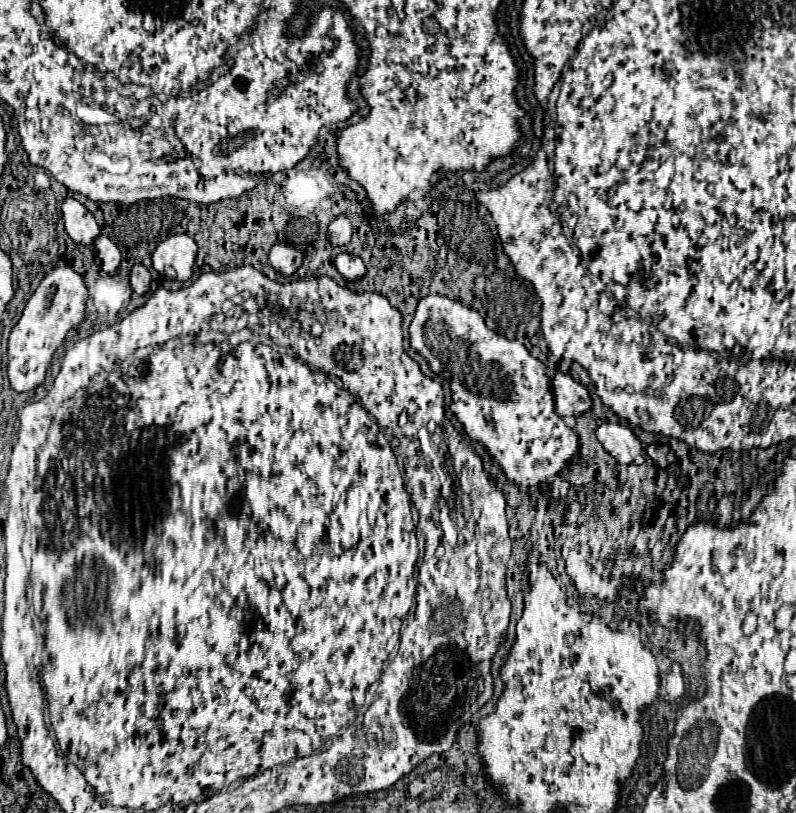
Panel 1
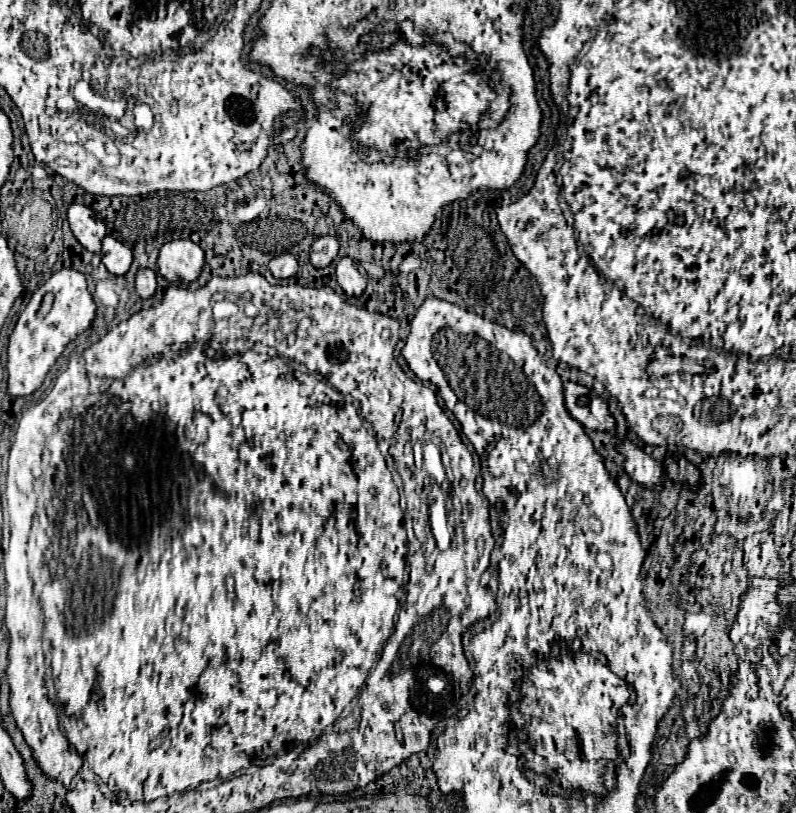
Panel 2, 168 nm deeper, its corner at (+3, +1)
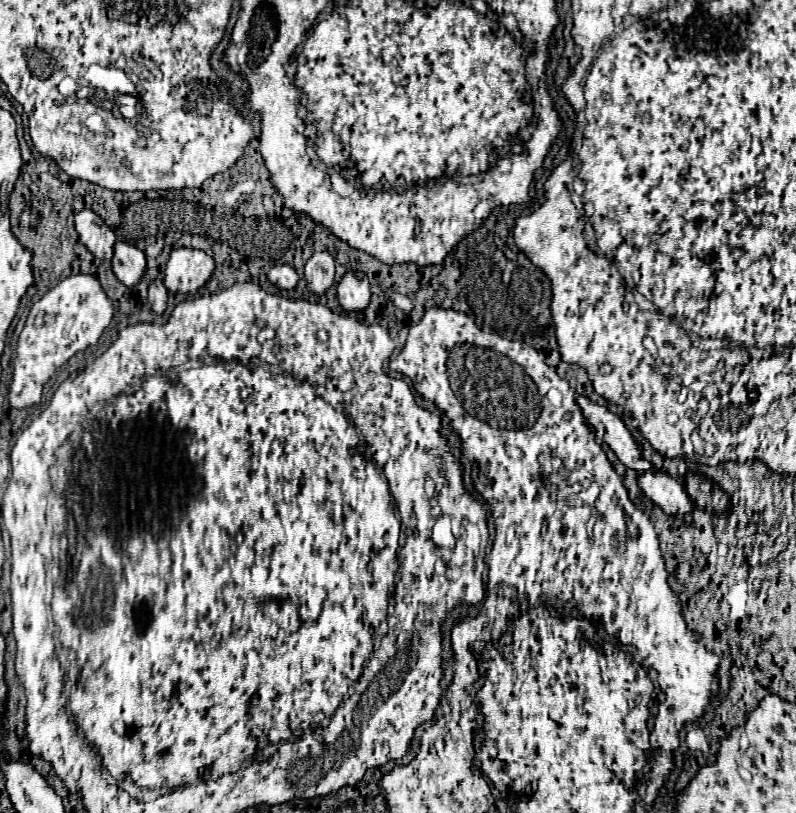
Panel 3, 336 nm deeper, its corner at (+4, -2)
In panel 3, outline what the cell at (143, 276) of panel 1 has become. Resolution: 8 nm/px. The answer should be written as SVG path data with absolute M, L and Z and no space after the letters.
M153 279L149 283L147 301L151 303L151 307L153 307L155 313L163 313L165 311L165 307L167 307L167 289L165 289L165 285L163 285L161 279Z

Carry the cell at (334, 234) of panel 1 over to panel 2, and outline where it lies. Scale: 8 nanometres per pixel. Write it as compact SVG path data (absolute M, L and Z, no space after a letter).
M334 236L318 238L314 242L314 246L310 248L310 264L314 268L318 268L318 270L330 266L338 256L338 248L340 248L340 244L338 244L338 240Z

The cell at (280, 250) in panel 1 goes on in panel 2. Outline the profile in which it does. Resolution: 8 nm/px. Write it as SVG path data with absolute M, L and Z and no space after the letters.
M280 254L268 264L274 278L292 278L298 272L298 262L292 254Z

